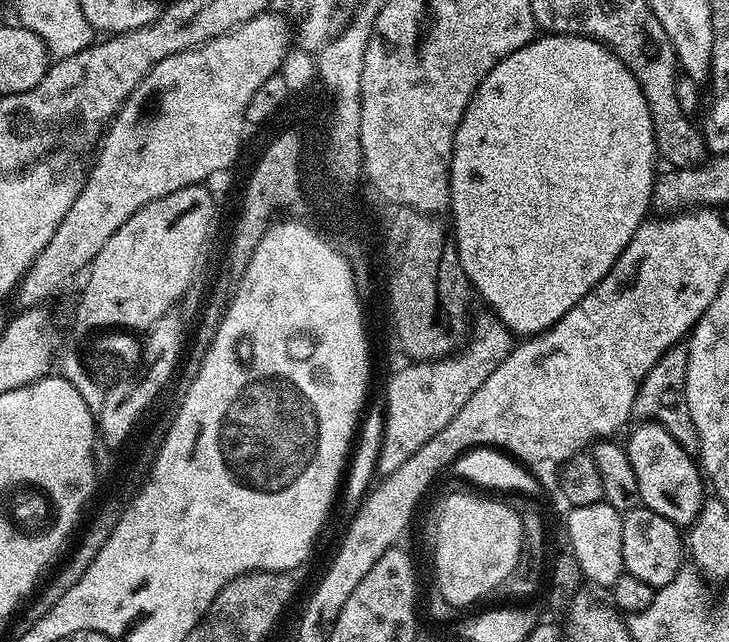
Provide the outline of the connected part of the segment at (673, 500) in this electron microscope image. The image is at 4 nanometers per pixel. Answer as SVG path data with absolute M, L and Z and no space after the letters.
M640 422L635 426L628 436L626 451L638 478L641 505L654 510L654 514L662 514L662 518L670 518L670 522L678 526L690 526L698 518L706 499L706 480L693 453L658 423Z

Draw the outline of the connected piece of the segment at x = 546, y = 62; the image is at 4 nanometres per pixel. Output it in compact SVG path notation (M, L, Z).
M544 34L514 50L514 54L502 58L502 62L498 62L498 66L494 66L494 70L486 74L474 98L468 103L468 109L454 138L450 170L450 223L458 258L475 295L480 295L492 307L489 308L491 315L497 316L517 337L531 338L554 326L554 322L558 322L562 314L566 314L598 282L602 282L630 238L634 238L638 226L649 215L654 173L657 171L656 160L658 161L656 139L646 98L634 74L607 46L588 36Z

